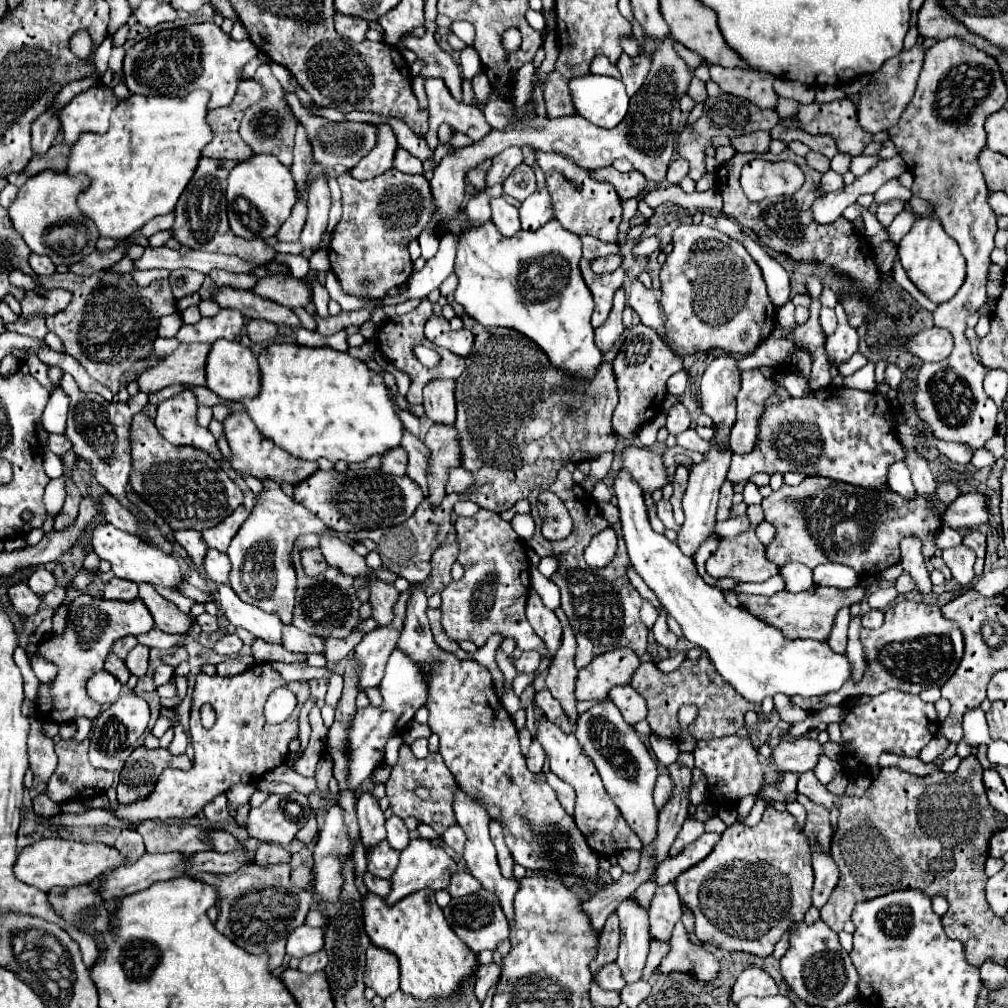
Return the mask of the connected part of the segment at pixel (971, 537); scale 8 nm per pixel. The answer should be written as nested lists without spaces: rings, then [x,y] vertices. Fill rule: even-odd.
[[[966,531],[964,535],[964,545],[970,547],[976,553],[976,563],[974,563],[974,573],[980,577],[984,569],[984,555],[986,555],[986,537],[980,531]]]

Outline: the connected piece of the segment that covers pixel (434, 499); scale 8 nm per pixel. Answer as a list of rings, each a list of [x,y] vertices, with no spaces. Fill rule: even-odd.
[[[432,425],[424,437],[424,445],[430,451],[428,459],[428,497],[426,501],[432,507],[444,499],[444,485],[446,485],[446,471],[450,467],[458,467],[458,441],[454,427],[440,427]]]

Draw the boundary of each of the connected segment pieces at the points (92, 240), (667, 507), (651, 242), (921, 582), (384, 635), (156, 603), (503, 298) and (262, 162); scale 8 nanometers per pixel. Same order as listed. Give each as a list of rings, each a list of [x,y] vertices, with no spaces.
[[[44,171],[42,175],[30,177],[18,191],[18,197],[8,207],[14,229],[24,237],[32,253],[46,255],[54,265],[70,265],[82,261],[96,249],[98,231],[84,219],[76,207],[76,195],[86,187],[86,179],[70,179],[64,173]]]
[[[660,499],[658,505],[656,505],[656,513],[658,513],[658,519],[666,525],[666,529],[674,529],[674,517],[672,517],[672,505],[668,499]]]
[[[642,237],[636,245],[634,245],[634,249],[632,249],[632,255],[640,255],[640,257],[650,257],[654,251],[658,251],[658,245],[660,245],[660,241],[656,239],[656,237]]]
[[[906,537],[902,539],[902,559],[900,565],[904,567],[904,571],[914,579],[916,583],[916,591],[918,593],[930,593],[932,591],[932,581],[924,563],[924,555],[920,551],[920,543],[914,537]]]
[[[412,585],[408,591],[400,593],[396,605],[394,605],[394,617],[388,625],[376,627],[374,631],[366,633],[364,639],[356,645],[354,655],[358,659],[358,663],[362,665],[362,673],[360,673],[360,689],[368,689],[368,687],[378,687],[384,675],[384,667],[388,663],[390,653],[396,649],[396,641],[398,635],[402,631],[404,625],[404,611],[408,605],[408,599],[412,597],[412,593],[416,591],[416,585]]]
[[[142,585],[138,597],[144,601],[154,617],[154,623],[164,633],[186,633],[190,629],[190,617],[182,613],[172,601],[164,599],[150,585]]]
[[[460,209],[454,219],[444,223],[446,233],[454,233],[458,237],[456,245],[456,265],[454,273],[460,279],[460,285],[454,293],[456,303],[460,303],[466,313],[486,327],[512,327],[536,341],[548,355],[548,359],[572,373],[574,377],[590,379],[596,367],[602,361],[602,353],[594,343],[594,327],[590,325],[590,311],[594,309],[592,295],[580,275],[578,261],[582,257],[580,237],[566,231],[556,219],[540,227],[538,231],[520,231],[514,239],[504,237],[492,221],[482,225],[472,225],[468,221],[466,209]]]
[[[256,153],[246,161],[240,161],[228,175],[228,219],[230,229],[244,239],[270,239],[278,233],[280,225],[290,217],[290,209],[296,203],[296,187],[290,169],[284,167],[270,153]]]

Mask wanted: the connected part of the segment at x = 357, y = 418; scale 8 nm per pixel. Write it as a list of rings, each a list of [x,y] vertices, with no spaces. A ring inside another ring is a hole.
[[[276,343],[272,349],[264,349],[258,355],[258,365],[262,375],[260,393],[254,399],[242,399],[242,405],[262,435],[270,437],[288,453],[310,461],[326,457],[332,463],[338,459],[346,463],[360,463],[372,455],[382,455],[384,451],[400,445],[402,421],[388,399],[386,385],[382,377],[370,371],[360,359],[340,353],[332,347]]]

